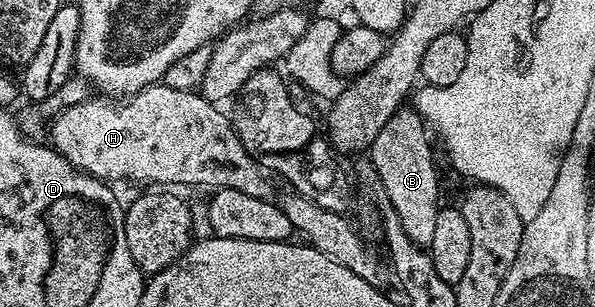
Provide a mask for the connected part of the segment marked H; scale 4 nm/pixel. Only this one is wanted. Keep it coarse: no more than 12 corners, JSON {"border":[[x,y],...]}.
{"border":[[154,84],[53,119],[53,149],[106,184],[270,197],[232,121]]}

